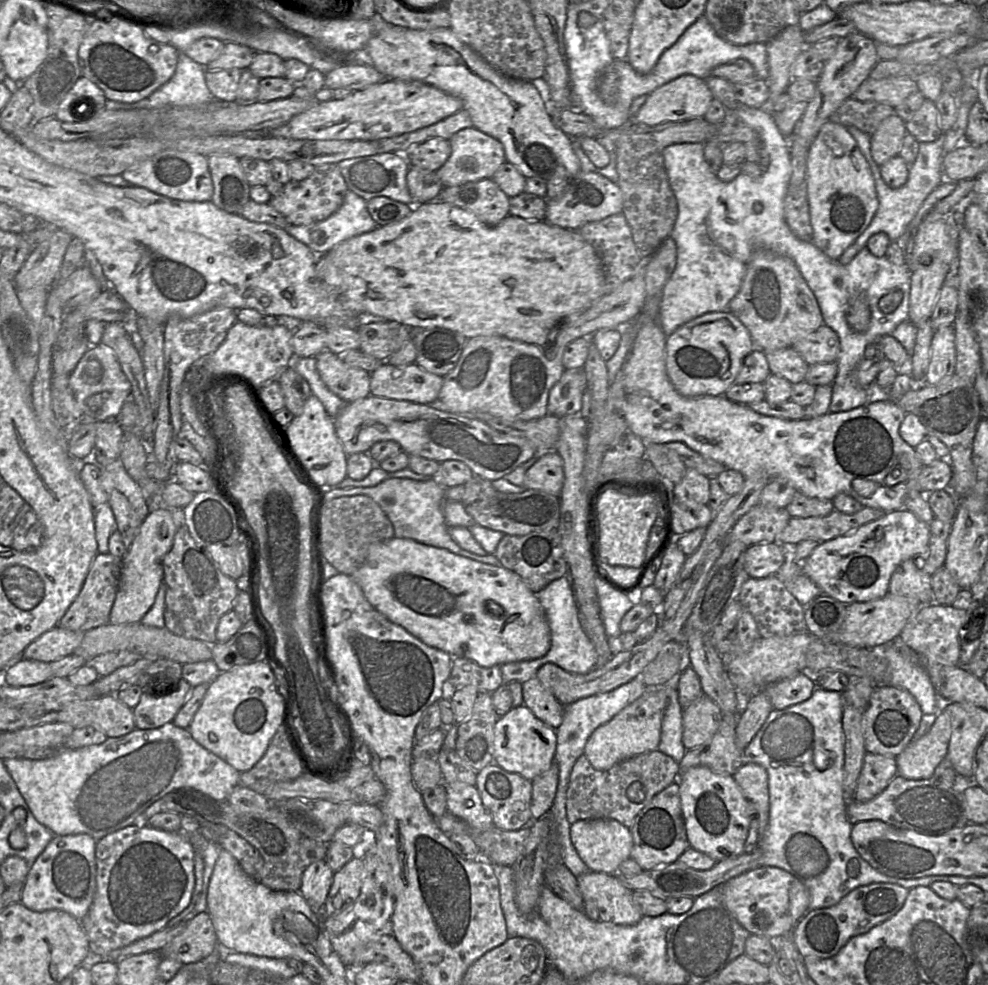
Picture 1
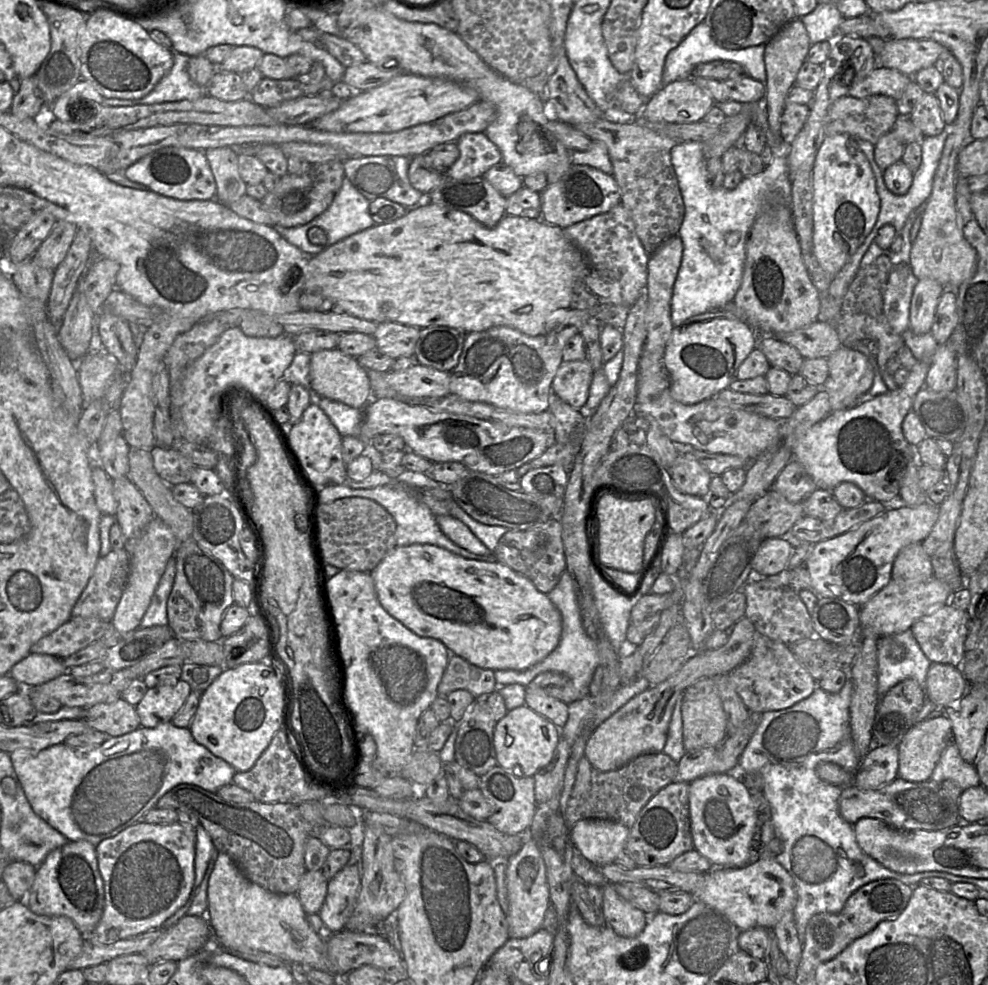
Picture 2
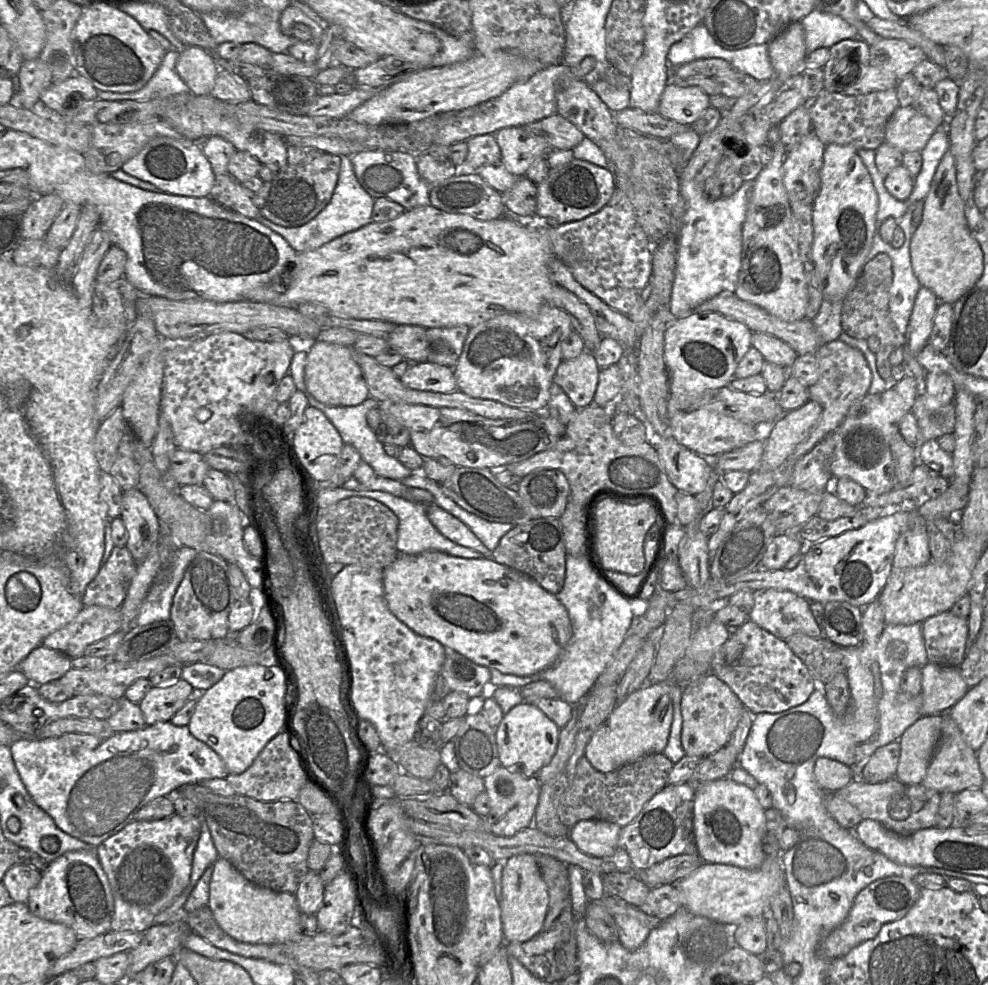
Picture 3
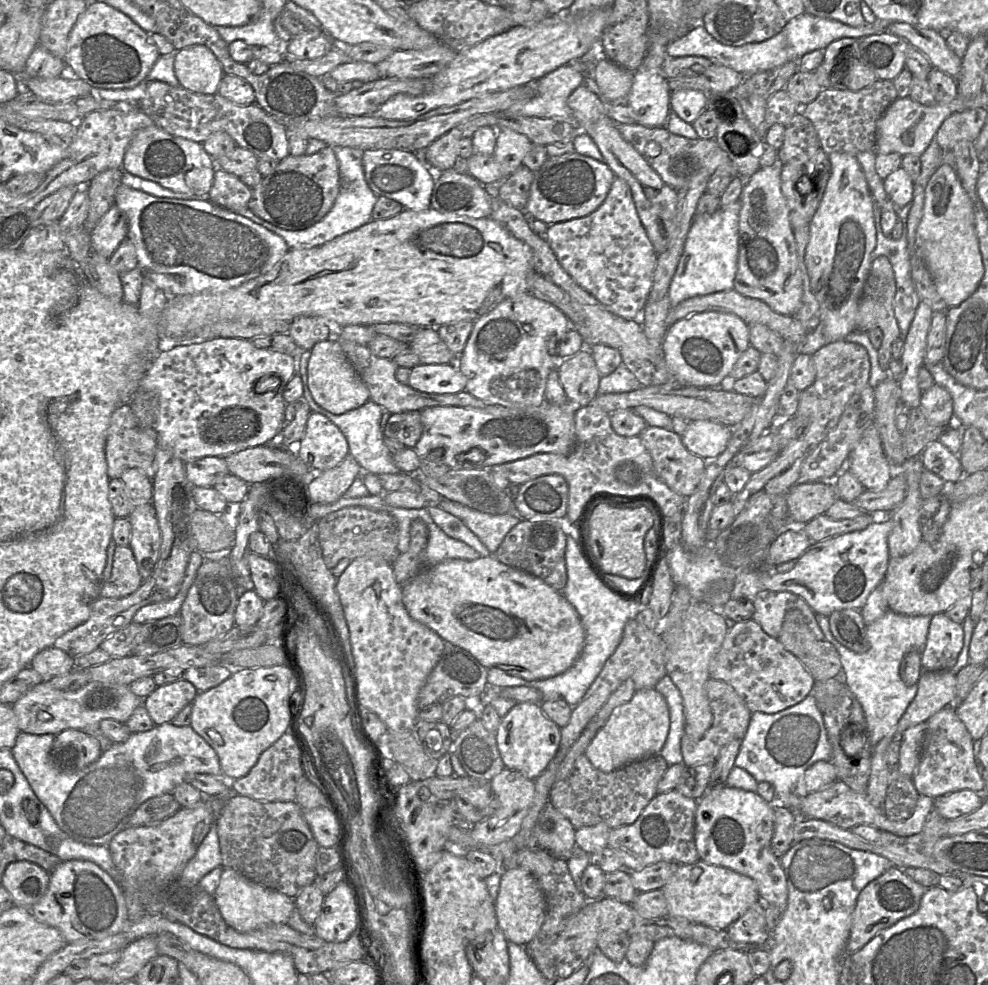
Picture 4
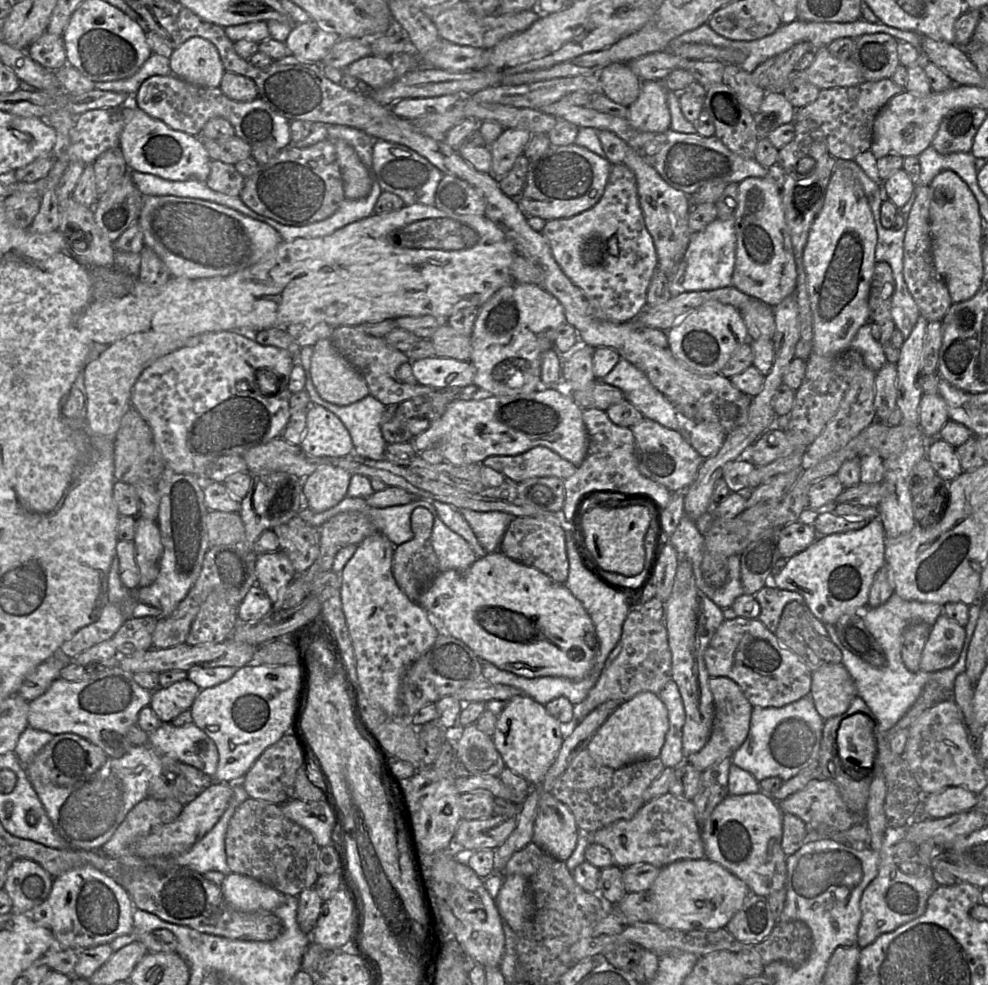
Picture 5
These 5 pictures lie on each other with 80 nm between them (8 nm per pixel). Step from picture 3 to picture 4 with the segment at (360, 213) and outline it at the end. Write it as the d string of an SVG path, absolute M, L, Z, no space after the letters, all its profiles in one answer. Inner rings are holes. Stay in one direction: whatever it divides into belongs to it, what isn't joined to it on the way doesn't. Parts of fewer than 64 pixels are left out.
M334 147L334 152L338 160L338 170L340 175L340 191L331 210L315 224L302 230L284 230L262 218L252 216L252 221L280 236L289 249L309 249L321 246L334 238L353 231L372 219L372 210L378 197L369 188L364 178L362 157L364 150L352 147Z

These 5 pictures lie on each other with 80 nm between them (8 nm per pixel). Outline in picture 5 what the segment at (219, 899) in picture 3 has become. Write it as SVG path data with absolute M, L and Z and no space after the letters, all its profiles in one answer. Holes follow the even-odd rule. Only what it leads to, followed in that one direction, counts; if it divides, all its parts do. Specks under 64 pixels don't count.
M233 872L225 876L220 887L226 903L242 912L274 912L286 896L256 879Z

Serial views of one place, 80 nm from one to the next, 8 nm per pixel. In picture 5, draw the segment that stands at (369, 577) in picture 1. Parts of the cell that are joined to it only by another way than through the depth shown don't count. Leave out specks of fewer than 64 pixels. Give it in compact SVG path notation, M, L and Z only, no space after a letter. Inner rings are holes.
M501 551L478 558L465 571L440 572L417 603L427 613L439 617L449 635L467 644L482 661L489 661L500 669L526 678L561 676L581 679L592 669L598 652L599 644L592 619L565 584Z

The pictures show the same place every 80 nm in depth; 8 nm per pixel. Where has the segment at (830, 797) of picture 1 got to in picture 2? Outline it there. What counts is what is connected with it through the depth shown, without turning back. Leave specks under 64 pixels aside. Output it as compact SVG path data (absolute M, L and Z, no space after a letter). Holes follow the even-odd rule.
M848 674L845 685L838 693L828 693L817 686L809 697L789 708L762 713L756 731L739 758L738 768L742 773L757 773L763 780L763 794L770 804L775 836L782 842L782 850L775 860L793 879L796 892L794 920L801 939L812 916L840 912L848 898L868 883L882 879L913 882L927 877L943 877L944 874L941 871L902 874L885 868L866 855L856 842L853 826L839 814L838 799L843 787L824 782L816 774L816 766L821 762L837 764L850 774L854 774L861 763L862 759L854 749L850 728L852 687Z

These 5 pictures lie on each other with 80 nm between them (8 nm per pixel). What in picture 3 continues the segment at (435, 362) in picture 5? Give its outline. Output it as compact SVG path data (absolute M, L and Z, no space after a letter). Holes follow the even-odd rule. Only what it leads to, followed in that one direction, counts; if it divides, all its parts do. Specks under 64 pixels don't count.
M430 362L412 363L399 380L418 391L445 394L458 390L453 368Z

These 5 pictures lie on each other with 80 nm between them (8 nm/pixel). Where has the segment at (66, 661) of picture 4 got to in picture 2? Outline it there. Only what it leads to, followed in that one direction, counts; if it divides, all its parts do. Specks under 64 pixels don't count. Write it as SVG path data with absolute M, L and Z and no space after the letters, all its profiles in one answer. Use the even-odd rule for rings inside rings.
M29 653L12 666L9 675L20 689L43 684L66 672L62 659L48 654Z

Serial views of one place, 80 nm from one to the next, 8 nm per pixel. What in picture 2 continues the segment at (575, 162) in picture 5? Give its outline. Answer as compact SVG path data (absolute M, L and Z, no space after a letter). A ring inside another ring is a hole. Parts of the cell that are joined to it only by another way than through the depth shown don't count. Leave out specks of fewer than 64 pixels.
M571 164L566 173L557 182L548 184L540 195L542 219L562 229L604 214L620 203L620 191L614 177L587 165Z

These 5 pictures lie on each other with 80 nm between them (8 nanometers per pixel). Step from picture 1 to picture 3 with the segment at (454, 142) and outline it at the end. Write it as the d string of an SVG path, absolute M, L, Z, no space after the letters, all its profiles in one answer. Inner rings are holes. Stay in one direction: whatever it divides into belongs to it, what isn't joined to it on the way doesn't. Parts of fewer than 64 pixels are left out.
M484 134L469 138L468 153L465 161L459 167L459 173L477 174L477 170L485 165L501 160L501 151L494 134Z

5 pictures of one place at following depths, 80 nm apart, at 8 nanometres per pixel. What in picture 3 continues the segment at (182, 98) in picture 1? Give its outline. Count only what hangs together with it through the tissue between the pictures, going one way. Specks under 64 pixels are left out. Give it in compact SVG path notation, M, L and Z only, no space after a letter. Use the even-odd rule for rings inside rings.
M171 50L165 56L148 83L139 91L131 93L114 93L98 91L98 100L146 102L169 96L190 93L187 85L176 72L179 52Z

